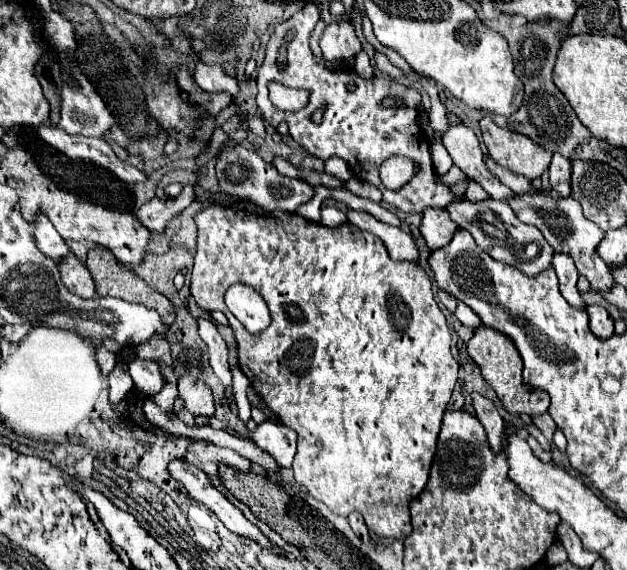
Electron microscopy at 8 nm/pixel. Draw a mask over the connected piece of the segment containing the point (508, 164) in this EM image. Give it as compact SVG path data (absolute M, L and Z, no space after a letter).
M489 116L479 122L483 132L483 142L489 150L489 156L503 168L521 174L529 180L539 178L551 162L551 152L535 144L525 134L499 128Z

